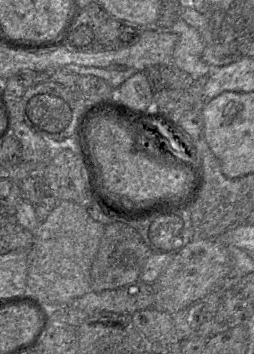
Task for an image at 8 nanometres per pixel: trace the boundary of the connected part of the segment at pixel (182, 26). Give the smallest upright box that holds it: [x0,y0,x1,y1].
[170,18,209,81]

